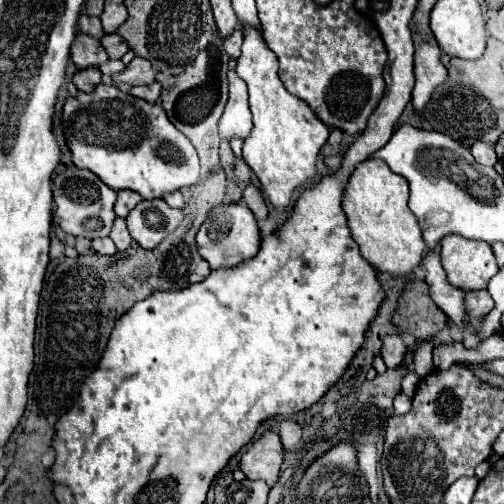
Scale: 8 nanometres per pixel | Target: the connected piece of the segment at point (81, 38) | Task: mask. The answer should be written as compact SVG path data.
M77 32L73 44L71 44L71 60L79 70L89 66L99 66L109 60L107 52L101 48L101 42L97 38L91 38L83 32Z

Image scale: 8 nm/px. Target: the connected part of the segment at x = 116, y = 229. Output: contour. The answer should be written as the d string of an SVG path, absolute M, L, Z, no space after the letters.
M115 218L109 236L115 242L117 250L127 250L129 244L131 244L131 234L127 232L127 226L125 226L125 220L123 218Z

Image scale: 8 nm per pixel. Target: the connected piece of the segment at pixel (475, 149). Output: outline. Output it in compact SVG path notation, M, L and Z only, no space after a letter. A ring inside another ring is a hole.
M475 142L471 146L471 154L473 158L483 164L483 166L493 166L497 162L497 154L495 154L495 148L491 144L485 144L485 142Z

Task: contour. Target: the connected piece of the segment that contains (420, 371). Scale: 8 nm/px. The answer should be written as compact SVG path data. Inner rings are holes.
M427 338L427 340L421 340L413 350L413 366L415 366L413 370L419 378L425 378L433 370L433 362L431 362L433 346L435 346L435 340Z

